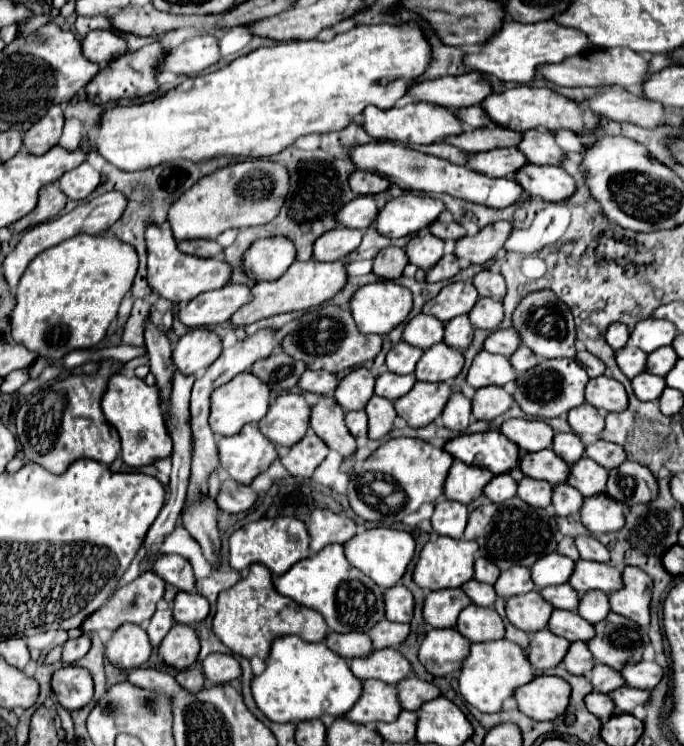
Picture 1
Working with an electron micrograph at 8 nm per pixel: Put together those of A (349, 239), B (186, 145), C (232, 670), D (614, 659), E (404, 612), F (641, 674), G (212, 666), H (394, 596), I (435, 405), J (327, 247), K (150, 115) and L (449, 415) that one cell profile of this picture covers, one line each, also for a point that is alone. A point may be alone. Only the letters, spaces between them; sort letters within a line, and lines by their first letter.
A J
B K
C G
D
E H
F
I
L

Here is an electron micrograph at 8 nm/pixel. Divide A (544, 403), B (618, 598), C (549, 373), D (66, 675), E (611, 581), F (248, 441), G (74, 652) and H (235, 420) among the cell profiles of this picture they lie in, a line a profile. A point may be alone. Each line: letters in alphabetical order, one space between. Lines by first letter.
A C
B
D
E
F
G
H

